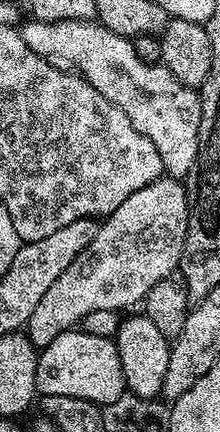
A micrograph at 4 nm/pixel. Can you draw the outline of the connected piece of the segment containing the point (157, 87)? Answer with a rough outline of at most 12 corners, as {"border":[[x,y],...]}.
{"border":[[26,19],[23,42],[151,138],[166,177],[199,154],[201,97],[92,20]]}

